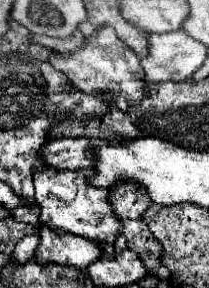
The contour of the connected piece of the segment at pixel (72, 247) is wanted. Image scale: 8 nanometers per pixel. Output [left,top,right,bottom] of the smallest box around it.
[34,227,102,269]

